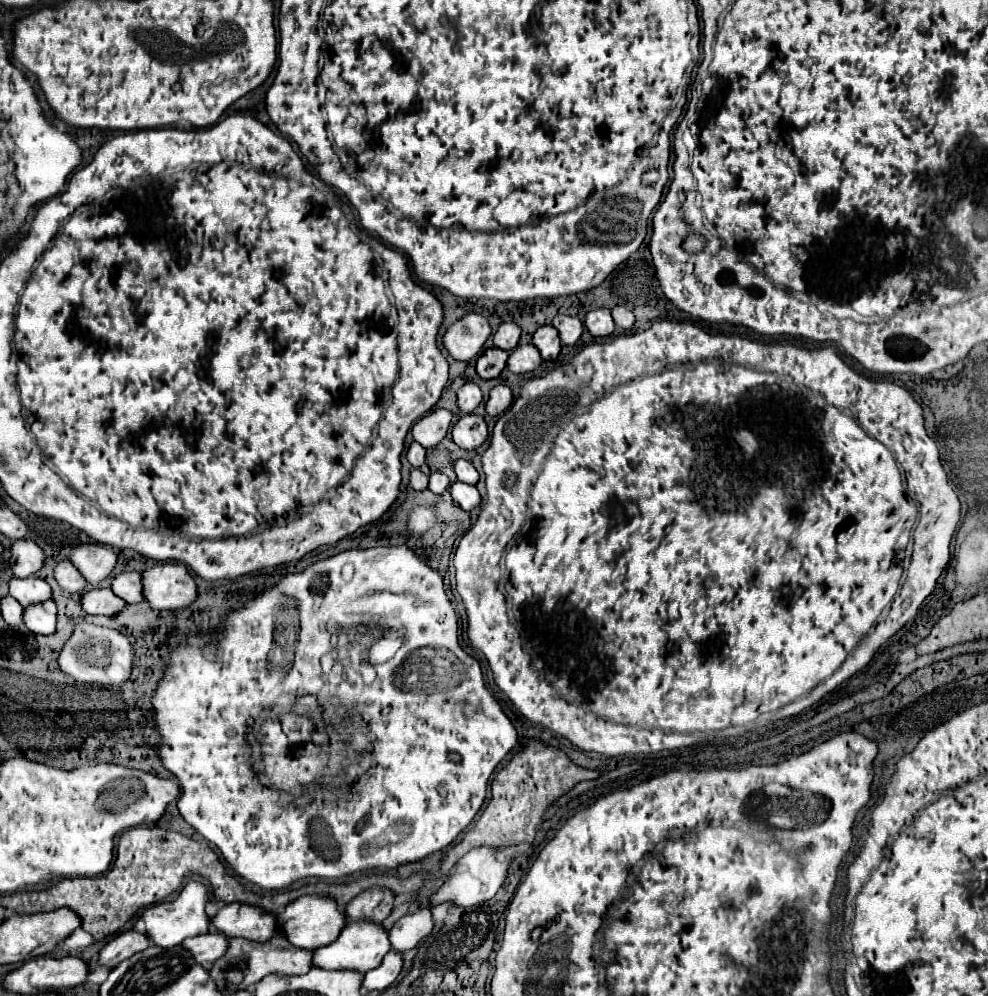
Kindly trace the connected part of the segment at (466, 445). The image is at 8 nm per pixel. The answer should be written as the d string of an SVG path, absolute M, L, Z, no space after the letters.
M463 415L451 435L461 449L477 449L487 439L487 423L481 415Z

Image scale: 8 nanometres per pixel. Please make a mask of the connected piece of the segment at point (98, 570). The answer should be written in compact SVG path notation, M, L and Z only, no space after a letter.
M81 543L71 549L69 561L79 569L79 573L85 577L85 581L95 587L101 581L105 581L117 561L117 555L113 549L97 543Z

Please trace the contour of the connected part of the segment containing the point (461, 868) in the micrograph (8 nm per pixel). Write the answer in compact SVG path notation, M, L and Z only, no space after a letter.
M473 847L471 851L467 851L449 869L449 875L447 875L443 887L435 895L429 897L427 907L433 909L439 903L453 903L457 907L471 907L475 903L491 899L499 891L499 887L503 885L503 881L507 877L507 871L509 871L509 863L511 863L509 859L505 859L505 861L497 859L497 855L501 851L503 851L503 847Z

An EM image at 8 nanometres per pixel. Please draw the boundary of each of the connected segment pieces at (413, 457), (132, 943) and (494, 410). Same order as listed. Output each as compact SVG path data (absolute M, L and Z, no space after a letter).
M411 443L409 449L407 449L407 461L413 465L413 467L421 467L425 463L425 449L419 445L419 443Z
M137 931L119 933L111 941L107 941L107 945L99 951L97 965L113 969L121 961L133 957L135 953L139 953L139 951L143 951L147 947L149 947L149 939L145 939L141 933L137 933Z
M495 385L489 393L489 399L485 403L485 411L487 415L501 415L505 409L509 409L509 405L513 403L513 393L507 385Z

